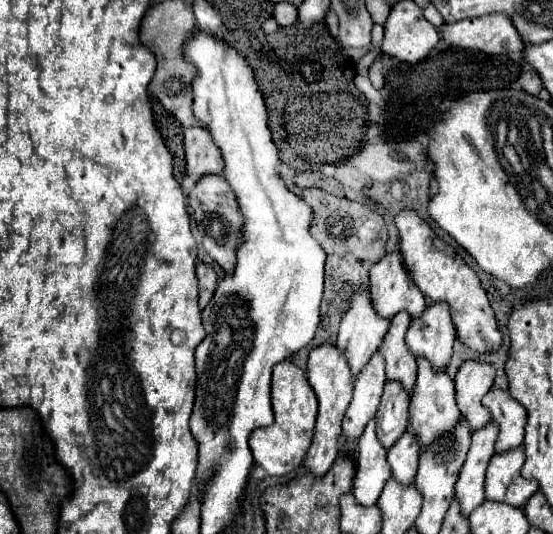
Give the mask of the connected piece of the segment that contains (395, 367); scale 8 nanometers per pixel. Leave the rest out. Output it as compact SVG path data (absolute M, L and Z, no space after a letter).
M405 311L395 315L379 349L387 365L387 381L399 381L401 387L405 387L407 395L413 393L413 383L417 373L415 357L407 351L405 345L405 333L409 329L409 323L411 317Z

